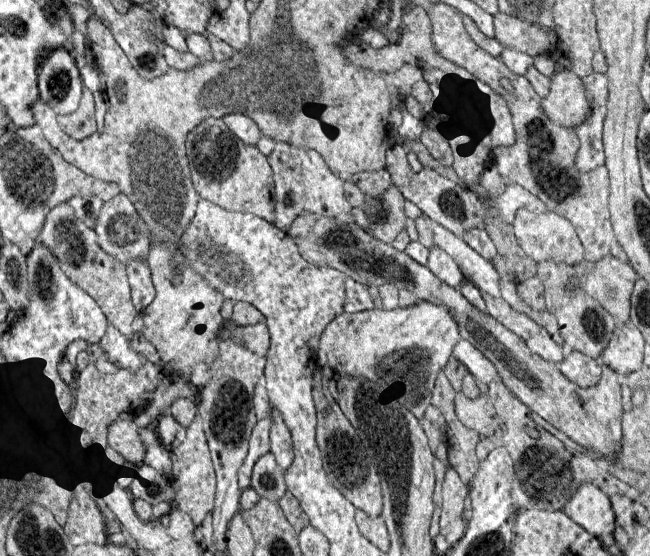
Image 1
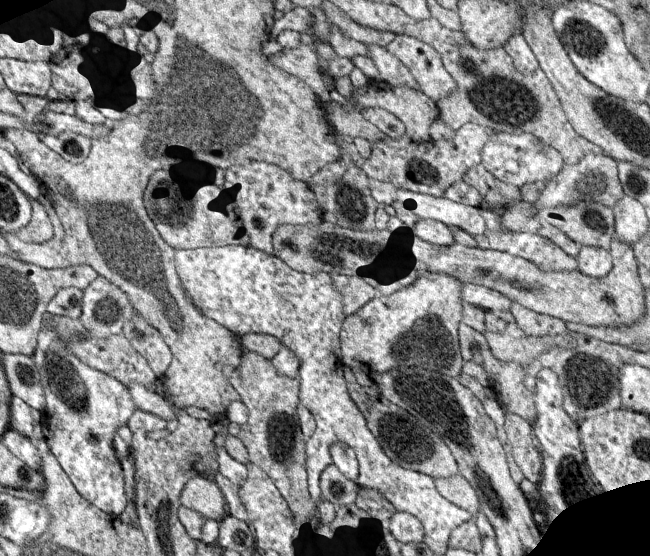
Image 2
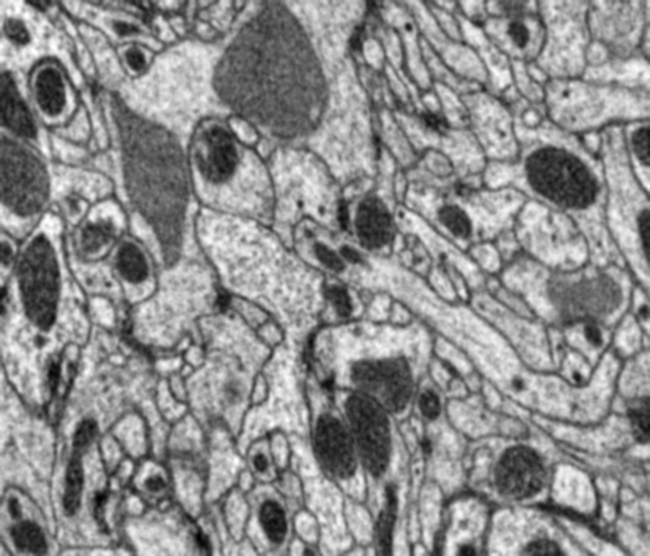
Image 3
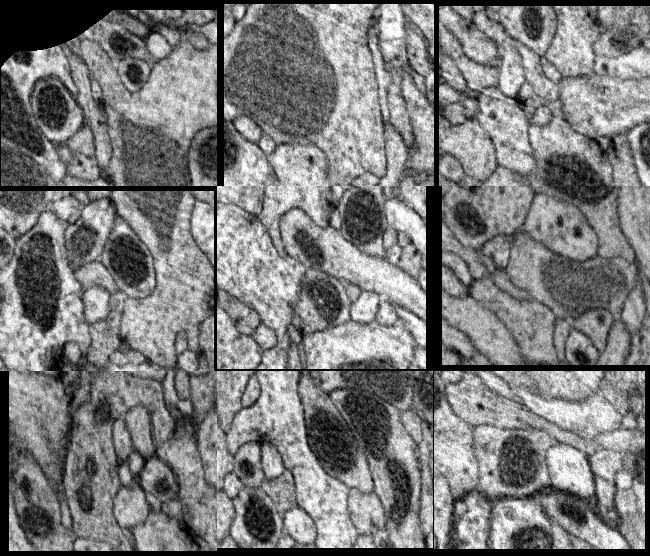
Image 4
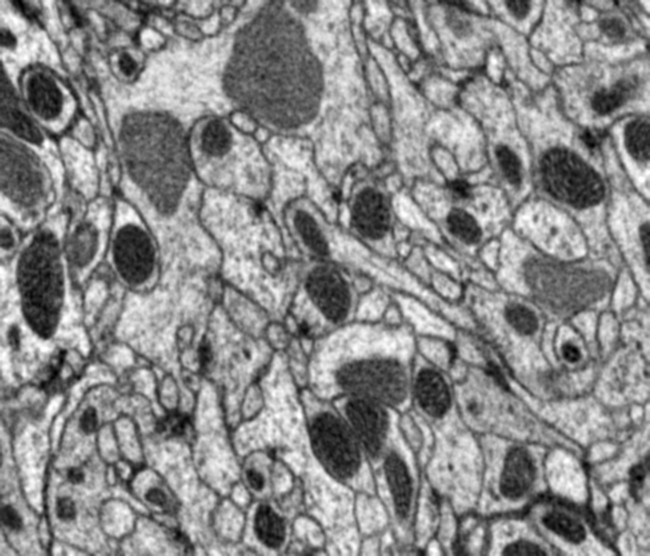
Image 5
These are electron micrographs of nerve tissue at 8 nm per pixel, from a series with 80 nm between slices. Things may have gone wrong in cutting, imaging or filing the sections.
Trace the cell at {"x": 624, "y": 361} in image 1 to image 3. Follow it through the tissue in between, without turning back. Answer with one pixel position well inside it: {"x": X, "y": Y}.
{"x": 626, "y": 339}

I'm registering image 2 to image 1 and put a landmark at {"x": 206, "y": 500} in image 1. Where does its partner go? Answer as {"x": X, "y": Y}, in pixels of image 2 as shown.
{"x": 289, "y": 528}

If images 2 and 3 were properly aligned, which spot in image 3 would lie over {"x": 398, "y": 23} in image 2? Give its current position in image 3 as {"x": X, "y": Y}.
{"x": 481, "y": 80}

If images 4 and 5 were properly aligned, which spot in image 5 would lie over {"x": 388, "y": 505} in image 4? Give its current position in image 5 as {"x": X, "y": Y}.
{"x": 392, "y": 513}

